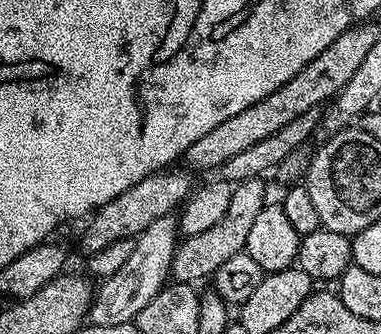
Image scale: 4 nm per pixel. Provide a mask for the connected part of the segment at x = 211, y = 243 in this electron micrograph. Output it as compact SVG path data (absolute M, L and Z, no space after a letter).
M254 177L238 182L231 190L231 202L225 211L225 219L201 235L183 237L178 247L175 248L173 263L171 264L171 277L181 285L195 285L206 279L214 278L217 267L222 267L227 260L233 259L233 255L244 252L247 248L249 231L256 221L257 215L261 215L263 208L268 205L267 185L263 177Z

